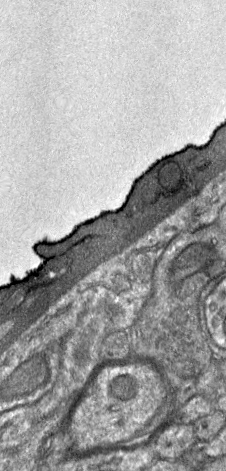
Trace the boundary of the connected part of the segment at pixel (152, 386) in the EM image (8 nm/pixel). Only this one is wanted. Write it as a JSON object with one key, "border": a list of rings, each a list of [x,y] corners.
{"border":[[[130,364],[104,368],[88,396],[76,408],[71,420],[69,435],[73,451],[83,454],[129,440],[155,414],[164,398],[165,390],[151,367]]]}

